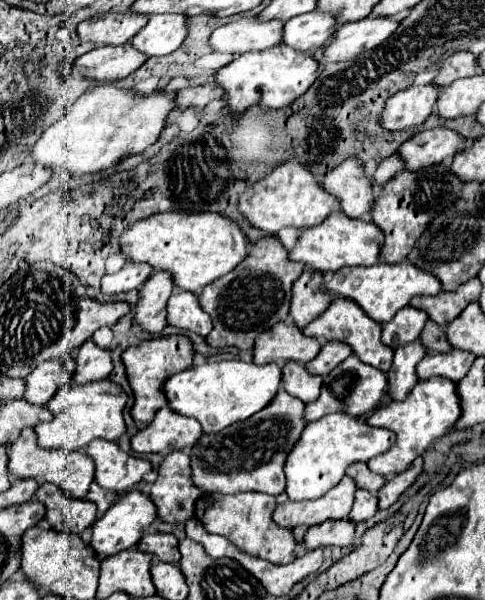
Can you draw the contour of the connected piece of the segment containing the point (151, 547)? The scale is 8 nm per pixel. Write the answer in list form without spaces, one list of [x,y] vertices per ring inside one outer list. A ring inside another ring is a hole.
[[[153,533],[153,535],[145,535],[139,543],[137,549],[141,549],[143,553],[153,555],[155,559],[163,561],[163,563],[171,563],[177,565],[181,555],[177,549],[179,541],[173,535],[165,535],[165,533]]]

